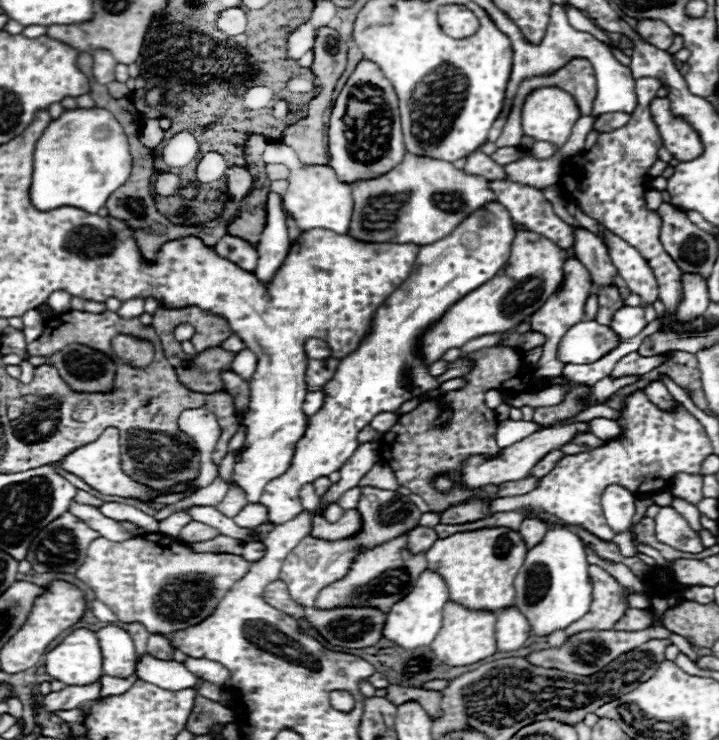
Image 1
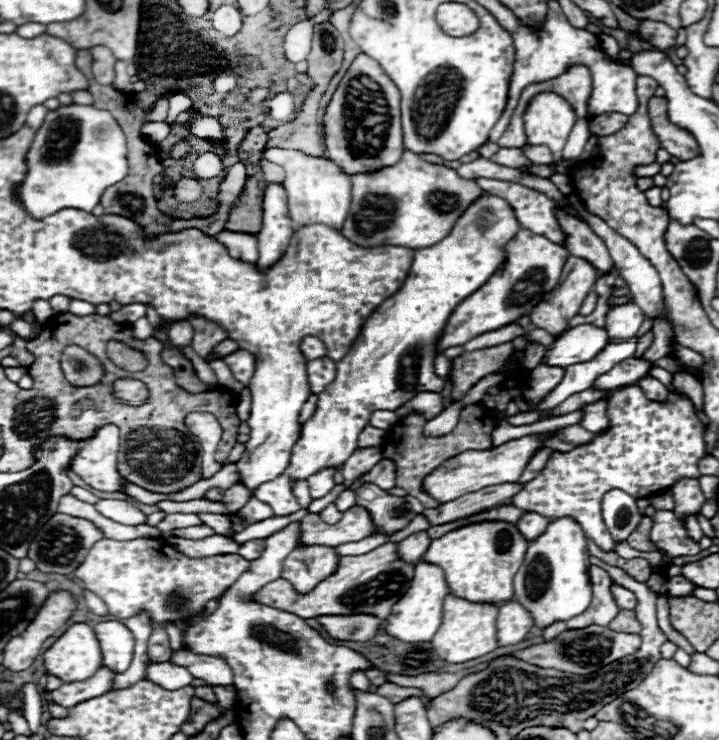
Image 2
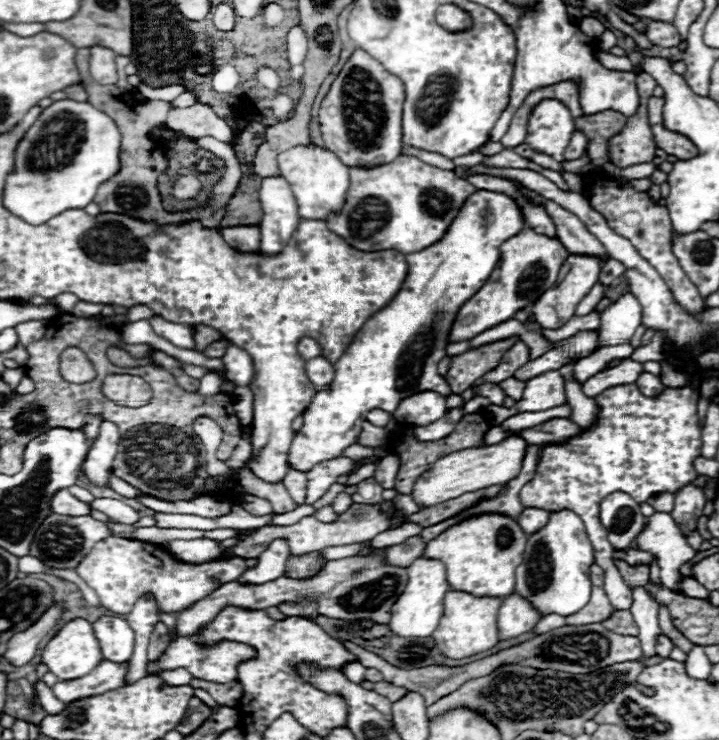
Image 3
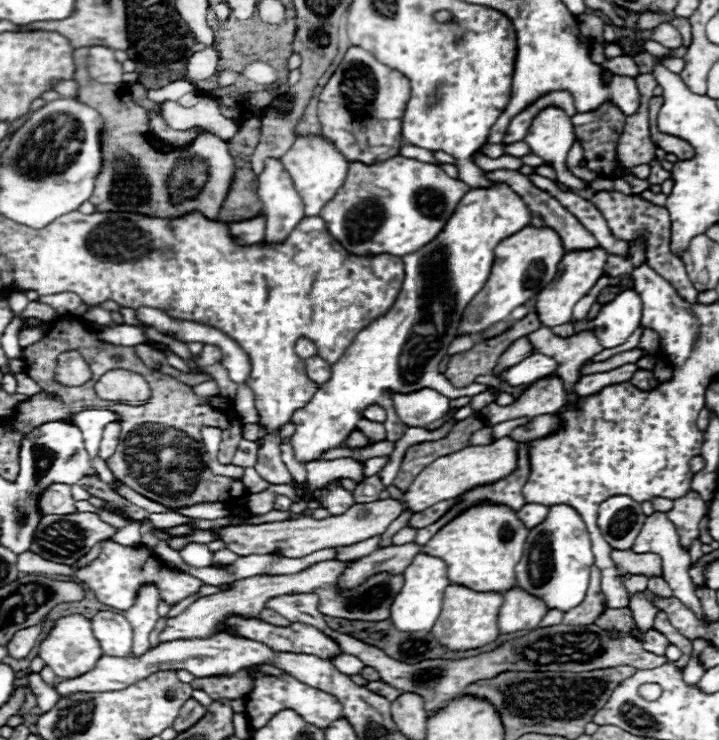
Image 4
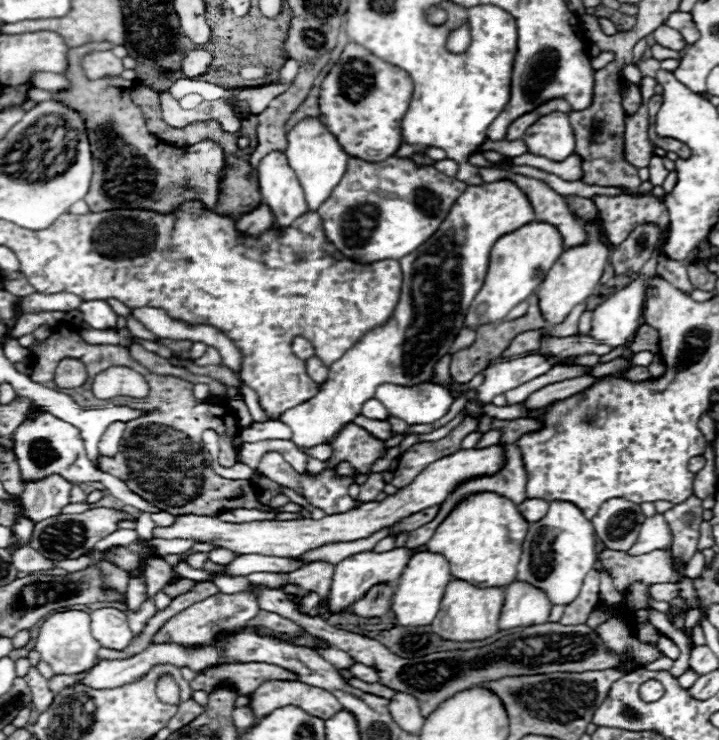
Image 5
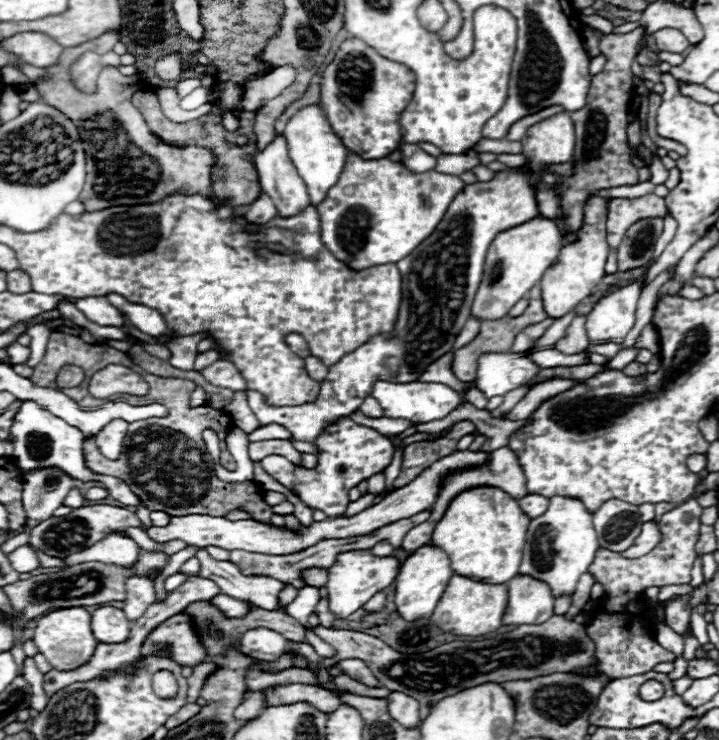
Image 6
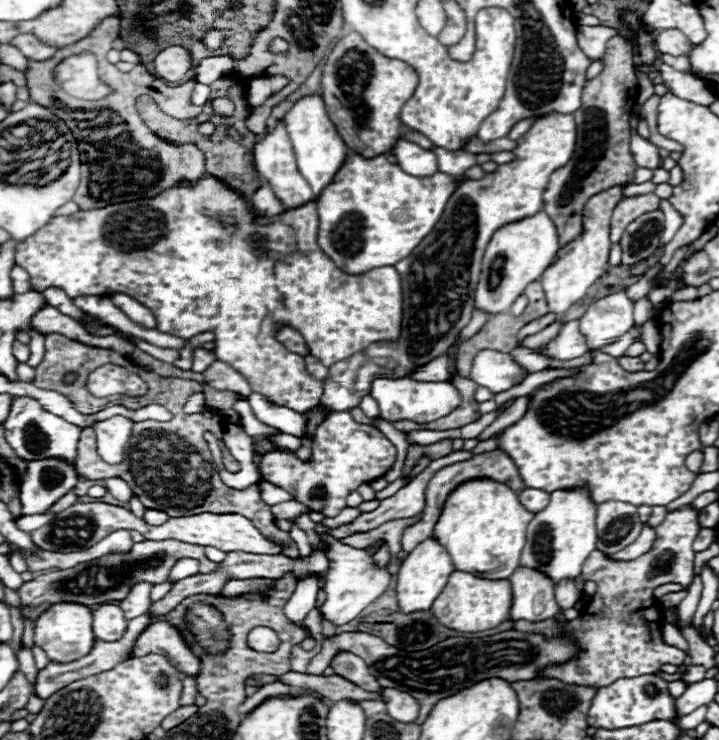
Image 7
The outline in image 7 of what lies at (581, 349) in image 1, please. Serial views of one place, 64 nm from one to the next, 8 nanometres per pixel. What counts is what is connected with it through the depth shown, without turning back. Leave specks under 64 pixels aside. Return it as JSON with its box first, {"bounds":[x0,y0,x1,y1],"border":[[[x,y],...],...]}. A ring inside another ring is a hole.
{"bounds":[470,352,526,394],"border":[[[478,352],[472,364],[470,378],[478,384],[488,388],[492,394],[500,394],[516,386],[526,378],[526,370],[518,366],[510,354],[504,352]]]}

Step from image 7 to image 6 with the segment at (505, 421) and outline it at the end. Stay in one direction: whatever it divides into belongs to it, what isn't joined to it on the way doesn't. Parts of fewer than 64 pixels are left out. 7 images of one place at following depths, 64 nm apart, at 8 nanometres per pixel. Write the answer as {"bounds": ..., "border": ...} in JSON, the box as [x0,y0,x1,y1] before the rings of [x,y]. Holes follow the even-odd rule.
{"bounds":[506,378,582,420],"border":[[[556,378],[556,380],[550,380],[550,382],[538,384],[512,408],[512,412],[506,418],[508,420],[526,420],[526,418],[532,416],[532,412],[536,412],[536,408],[544,400],[548,400],[548,398],[560,394],[560,392],[566,392],[568,388],[572,388],[576,384],[582,384],[582,380],[560,380],[560,378]]]}

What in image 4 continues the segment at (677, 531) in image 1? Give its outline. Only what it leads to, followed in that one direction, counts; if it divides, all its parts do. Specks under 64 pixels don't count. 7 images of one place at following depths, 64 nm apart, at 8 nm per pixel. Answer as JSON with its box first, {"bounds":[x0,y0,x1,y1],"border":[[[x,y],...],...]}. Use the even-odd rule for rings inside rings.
{"bounds":[632,512,700,610],"border":[[[654,512],[652,516],[646,518],[646,524],[644,528],[640,530],[640,536],[636,538],[636,544],[632,546],[634,552],[654,552],[654,554],[660,554],[662,558],[662,576],[666,580],[666,584],[672,588],[672,590],[680,590],[678,598],[686,604],[686,606],[692,606],[694,610],[700,608],[700,600],[696,598],[694,594],[694,584],[688,576],[688,566],[690,566],[690,554],[688,550],[682,548],[680,544],[680,536],[676,532],[676,526],[668,520],[668,516],[664,512]]]}

